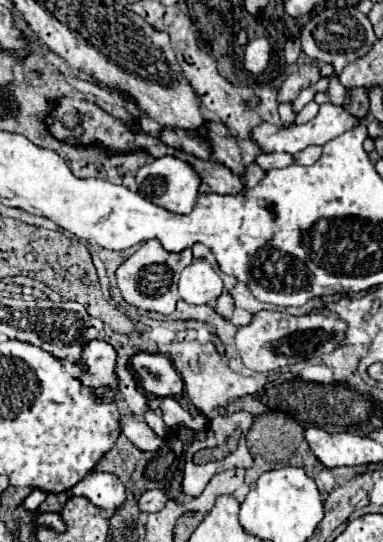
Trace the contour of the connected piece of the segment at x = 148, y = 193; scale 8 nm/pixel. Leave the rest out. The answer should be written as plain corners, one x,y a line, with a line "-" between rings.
160,157
160,159
152,159
148,165
140,167
138,175
136,175
136,183
138,183
138,193
148,199
150,203
178,213
178,215
188,215
198,199
198,187
200,187
200,177
198,173
184,163
182,159
176,157

